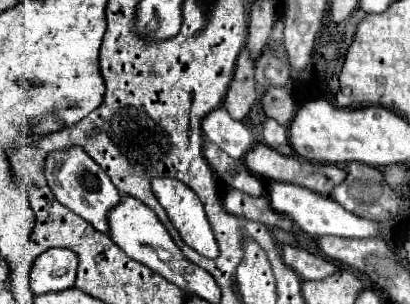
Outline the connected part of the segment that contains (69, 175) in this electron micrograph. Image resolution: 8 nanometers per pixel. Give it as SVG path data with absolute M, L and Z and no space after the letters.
M80 147L50 153L46 159L46 179L56 199L64 207L86 219L96 231L108 235L108 213L120 203L122 197L108 179L108 175L100 167L96 167L96 163Z

